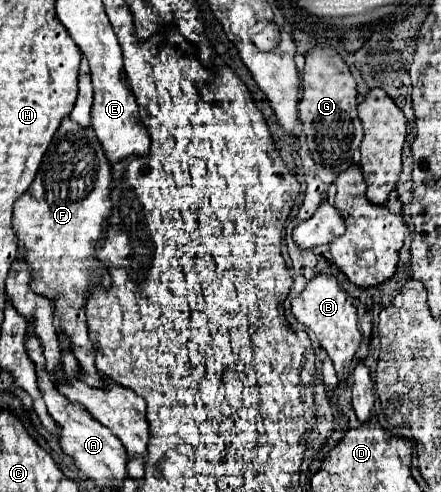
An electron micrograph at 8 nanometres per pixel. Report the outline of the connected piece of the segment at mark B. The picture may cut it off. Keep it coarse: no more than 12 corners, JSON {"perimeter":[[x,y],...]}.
{"perimeter":[[315,275],[291,313],[341,381],[363,335],[335,277]]}

